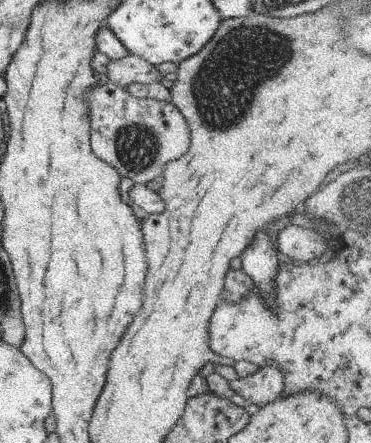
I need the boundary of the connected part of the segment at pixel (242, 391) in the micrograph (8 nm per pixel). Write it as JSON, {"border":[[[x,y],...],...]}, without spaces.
{"border":[[[265,364],[255,374],[229,381],[229,386],[239,396],[251,402],[253,410],[269,402],[273,402],[285,390],[285,376],[279,364]]]}

